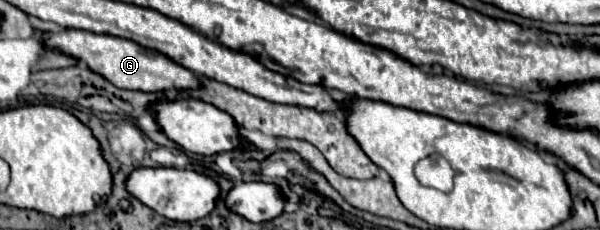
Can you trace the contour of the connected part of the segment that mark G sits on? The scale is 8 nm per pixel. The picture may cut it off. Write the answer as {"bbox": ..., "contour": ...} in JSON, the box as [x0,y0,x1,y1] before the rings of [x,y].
{"bbox":[43,29,201,93],"contour":[[[67,29],[63,33],[43,33],[43,41],[51,49],[57,49],[79,61],[85,61],[91,71],[103,75],[119,89],[137,89],[145,93],[157,93],[157,91],[183,93],[183,91],[201,89],[201,77],[197,73],[185,69],[183,65],[175,63],[163,53],[145,49],[129,39],[121,39],[113,35],[97,35],[81,29]]]}

